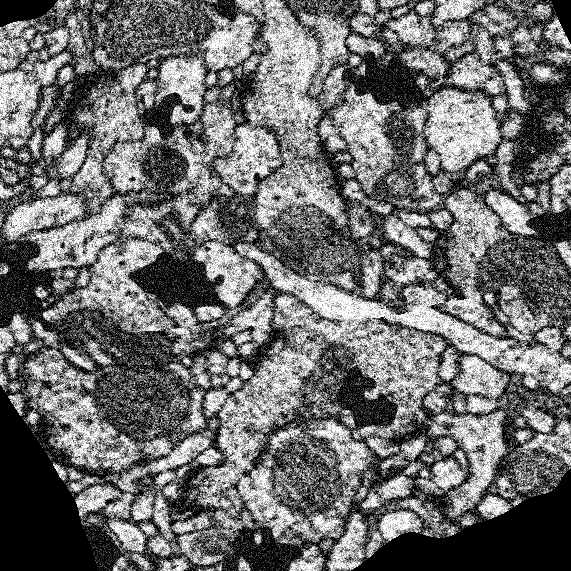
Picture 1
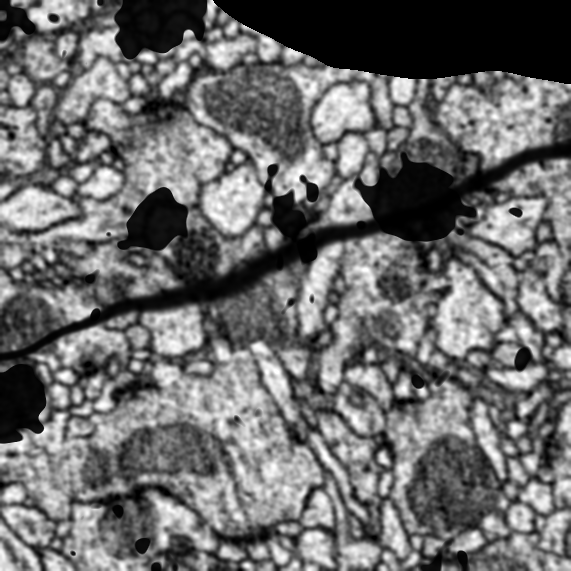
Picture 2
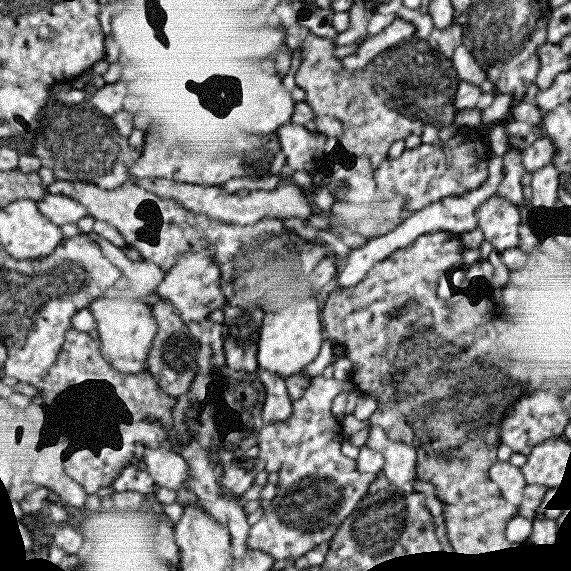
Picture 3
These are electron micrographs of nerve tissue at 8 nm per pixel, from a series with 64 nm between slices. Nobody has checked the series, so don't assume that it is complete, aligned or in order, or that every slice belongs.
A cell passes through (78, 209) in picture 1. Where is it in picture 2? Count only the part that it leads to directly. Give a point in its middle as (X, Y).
(33, 208)

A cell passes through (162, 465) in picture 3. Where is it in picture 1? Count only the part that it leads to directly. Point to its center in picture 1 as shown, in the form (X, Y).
(74, 156)

